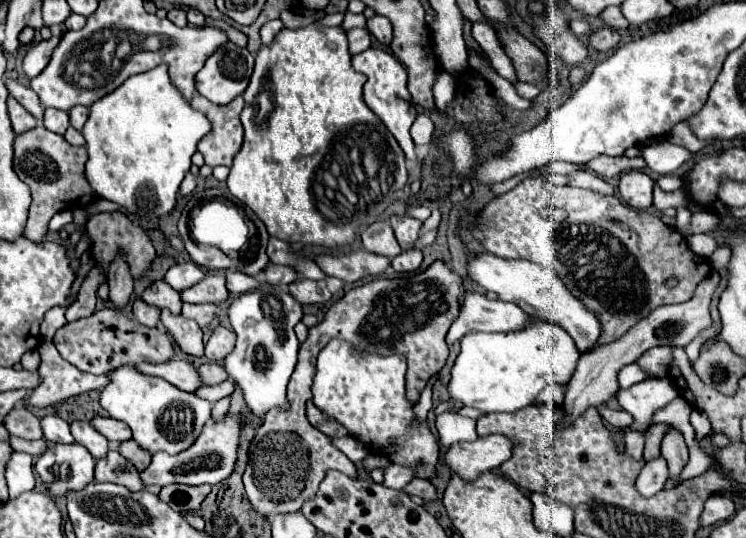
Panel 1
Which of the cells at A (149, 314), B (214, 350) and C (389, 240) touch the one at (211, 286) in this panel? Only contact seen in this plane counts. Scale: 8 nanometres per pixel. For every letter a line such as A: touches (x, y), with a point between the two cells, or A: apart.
A: apart
B: apart
C: apart

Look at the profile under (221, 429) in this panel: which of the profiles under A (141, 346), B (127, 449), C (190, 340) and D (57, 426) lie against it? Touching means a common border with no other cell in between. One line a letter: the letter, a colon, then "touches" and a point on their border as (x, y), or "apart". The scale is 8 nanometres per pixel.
A: apart
B: touches (149, 464)
C: apart
D: apart

